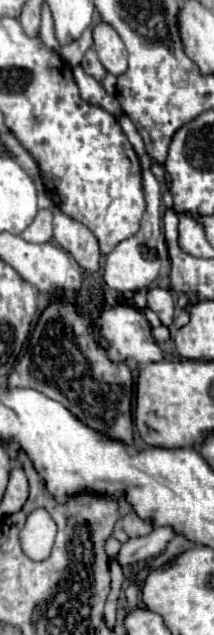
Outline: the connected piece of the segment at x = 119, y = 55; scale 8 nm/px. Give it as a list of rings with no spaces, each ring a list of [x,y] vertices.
[[[97,22],[93,28],[93,48],[99,54],[107,72],[119,76],[127,70],[127,50],[121,36],[107,22]]]

